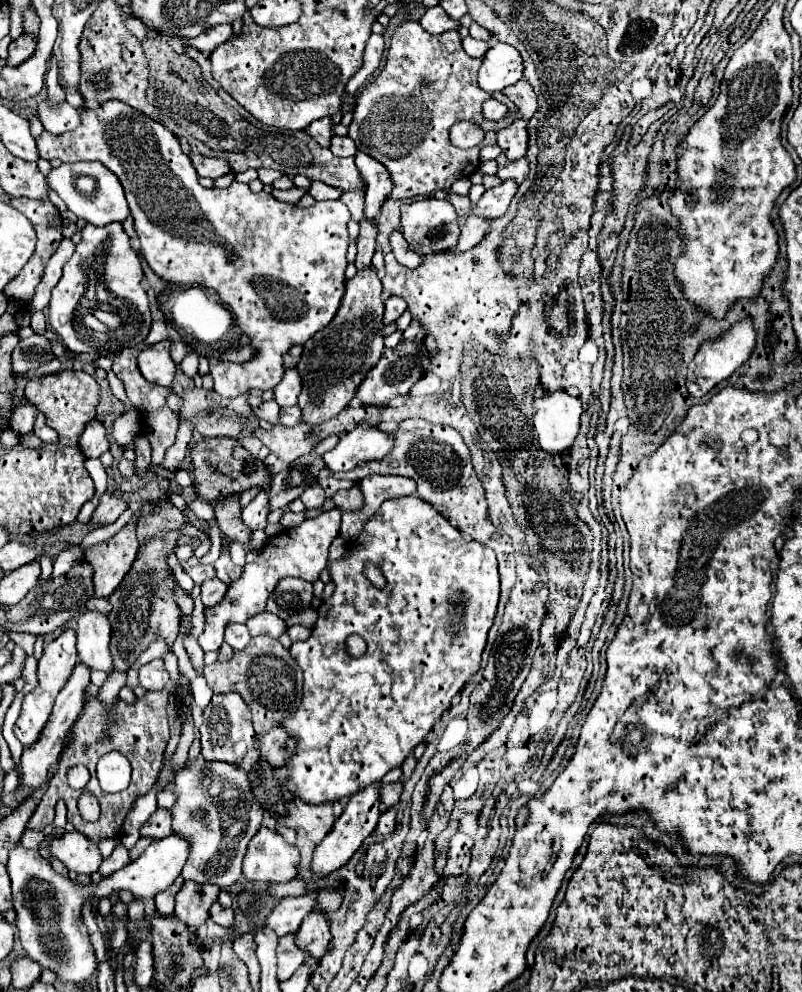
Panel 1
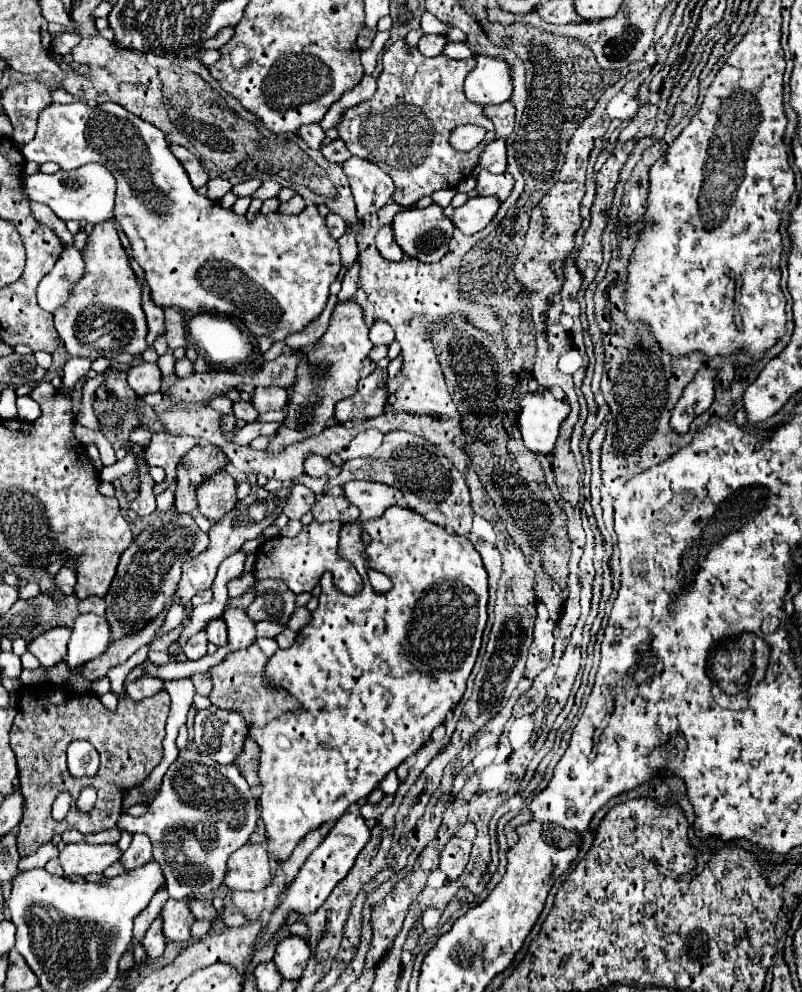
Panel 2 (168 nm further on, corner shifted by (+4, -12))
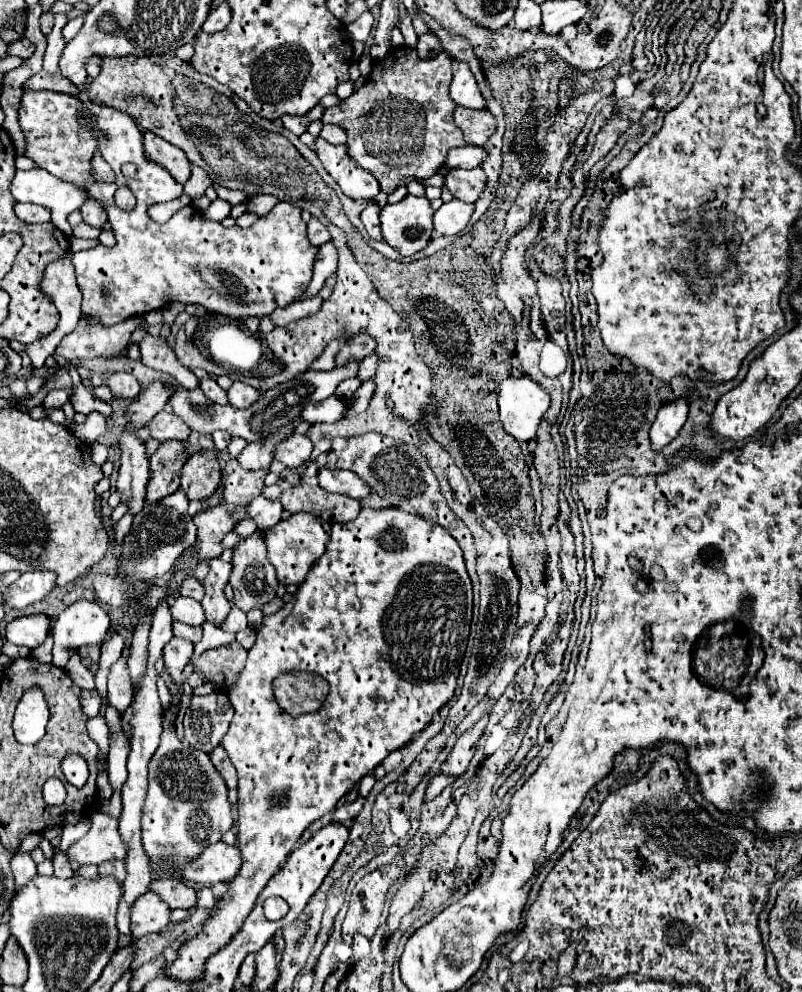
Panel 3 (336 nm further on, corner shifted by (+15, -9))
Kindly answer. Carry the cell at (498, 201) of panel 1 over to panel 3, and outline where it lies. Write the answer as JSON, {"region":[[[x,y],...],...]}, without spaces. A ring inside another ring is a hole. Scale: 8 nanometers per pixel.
{"region":[[[453,199],[449,203],[443,203],[435,211],[435,217],[433,217],[435,231],[441,233],[441,235],[461,233],[467,227],[467,223],[469,223],[469,219],[473,215],[473,209],[475,209],[473,203],[465,203],[461,199]]]}

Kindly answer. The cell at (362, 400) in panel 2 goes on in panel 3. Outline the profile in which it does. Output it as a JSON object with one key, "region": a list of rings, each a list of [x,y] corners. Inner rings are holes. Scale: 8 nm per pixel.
{"region":[[[335,395],[319,401],[319,403],[311,403],[303,409],[301,417],[309,423],[335,423],[341,421],[347,413],[347,403],[343,403],[343,399],[337,399]]]}

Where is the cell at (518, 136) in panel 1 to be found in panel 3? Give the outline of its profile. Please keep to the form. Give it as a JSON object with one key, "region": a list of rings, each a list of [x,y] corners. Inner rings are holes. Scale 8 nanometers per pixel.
{"region":[[[465,145],[465,147],[457,147],[453,151],[449,151],[449,159],[447,159],[447,167],[451,169],[475,169],[481,167],[483,161],[487,157],[487,149],[485,147],[475,147],[475,145]]]}

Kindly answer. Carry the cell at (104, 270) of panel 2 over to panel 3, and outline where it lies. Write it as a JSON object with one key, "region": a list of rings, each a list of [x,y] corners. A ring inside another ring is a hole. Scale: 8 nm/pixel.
{"region":[[[89,199],[89,203],[85,203],[85,207],[81,207],[81,215],[83,215],[85,223],[89,223],[91,227],[97,227],[97,229],[103,229],[103,225],[107,223],[107,215],[95,199]]]}

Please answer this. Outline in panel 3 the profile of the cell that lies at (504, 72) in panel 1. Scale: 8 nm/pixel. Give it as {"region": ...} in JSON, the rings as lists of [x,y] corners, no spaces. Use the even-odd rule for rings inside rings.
{"region":[[[459,63],[457,71],[453,75],[453,81],[451,81],[449,95],[457,105],[471,107],[471,109],[483,109],[485,107],[485,97],[483,97],[483,93],[481,93],[481,89],[479,89],[467,63]]]}

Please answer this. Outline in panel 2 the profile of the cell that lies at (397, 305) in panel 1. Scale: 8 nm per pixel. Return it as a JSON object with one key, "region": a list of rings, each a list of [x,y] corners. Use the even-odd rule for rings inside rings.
{"region":[[[374,322],[374,326],[370,328],[370,340],[374,346],[390,346],[394,342],[394,334],[392,328],[386,322]]]}

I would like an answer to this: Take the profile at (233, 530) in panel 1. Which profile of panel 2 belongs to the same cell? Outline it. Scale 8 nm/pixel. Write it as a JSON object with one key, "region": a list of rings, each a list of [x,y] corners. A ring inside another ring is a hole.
{"region":[[[226,470],[212,474],[212,478],[204,480],[196,488],[196,502],[200,514],[210,522],[218,522],[236,506],[236,480]]]}

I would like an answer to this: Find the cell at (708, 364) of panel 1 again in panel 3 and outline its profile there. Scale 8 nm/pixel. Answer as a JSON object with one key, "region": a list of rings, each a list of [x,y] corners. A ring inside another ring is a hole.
{"region":[[[679,397],[661,407],[661,411],[657,413],[657,419],[649,431],[653,449],[665,447],[667,443],[671,443],[677,437],[679,429],[687,421],[687,413],[689,413],[689,397]]]}

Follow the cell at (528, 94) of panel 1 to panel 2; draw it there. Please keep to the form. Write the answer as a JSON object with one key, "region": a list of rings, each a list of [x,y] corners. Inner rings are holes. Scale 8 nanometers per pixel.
{"region":[[[508,100],[500,106],[484,106],[484,114],[490,118],[490,122],[496,128],[496,136],[508,138],[514,130],[514,104]]]}

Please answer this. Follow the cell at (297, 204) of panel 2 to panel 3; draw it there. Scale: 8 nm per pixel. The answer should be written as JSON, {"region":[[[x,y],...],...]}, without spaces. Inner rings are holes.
{"region":[[[257,195],[257,197],[251,199],[247,211],[257,213],[259,217],[263,217],[263,215],[267,215],[279,201],[281,201],[281,199],[277,199],[275,195]]]}

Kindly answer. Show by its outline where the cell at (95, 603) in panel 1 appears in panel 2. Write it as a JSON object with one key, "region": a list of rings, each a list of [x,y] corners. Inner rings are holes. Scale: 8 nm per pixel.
{"region":[[[92,596],[92,598],[86,598],[86,600],[82,600],[82,602],[78,604],[78,610],[80,610],[80,612],[104,614],[104,602],[102,602],[102,598],[96,598],[96,596]]]}

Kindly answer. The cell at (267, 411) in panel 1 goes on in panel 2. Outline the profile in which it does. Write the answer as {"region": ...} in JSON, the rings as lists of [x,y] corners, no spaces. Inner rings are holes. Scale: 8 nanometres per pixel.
{"region":[[[238,400],[232,404],[232,412],[238,420],[244,420],[244,422],[254,422],[258,418],[258,412],[252,408],[250,402],[244,402],[244,400]]]}

